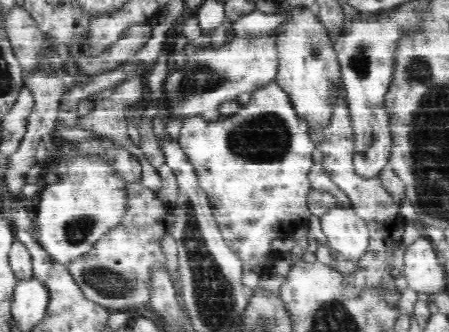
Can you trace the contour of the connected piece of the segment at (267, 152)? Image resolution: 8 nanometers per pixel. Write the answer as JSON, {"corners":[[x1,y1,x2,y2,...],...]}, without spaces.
{"corners":[[272,82,256,88,247,105,225,116,223,121,206,121,202,116,194,116,180,122,181,127,177,130,180,150,192,164,199,186,206,192,223,240,242,265,246,263,252,270,263,267,265,276,271,275,282,256,276,249,270,248,270,243,274,239,293,236,311,216,306,200,311,188,307,177,313,164,311,155,315,146,307,129,300,125,288,95]]}

